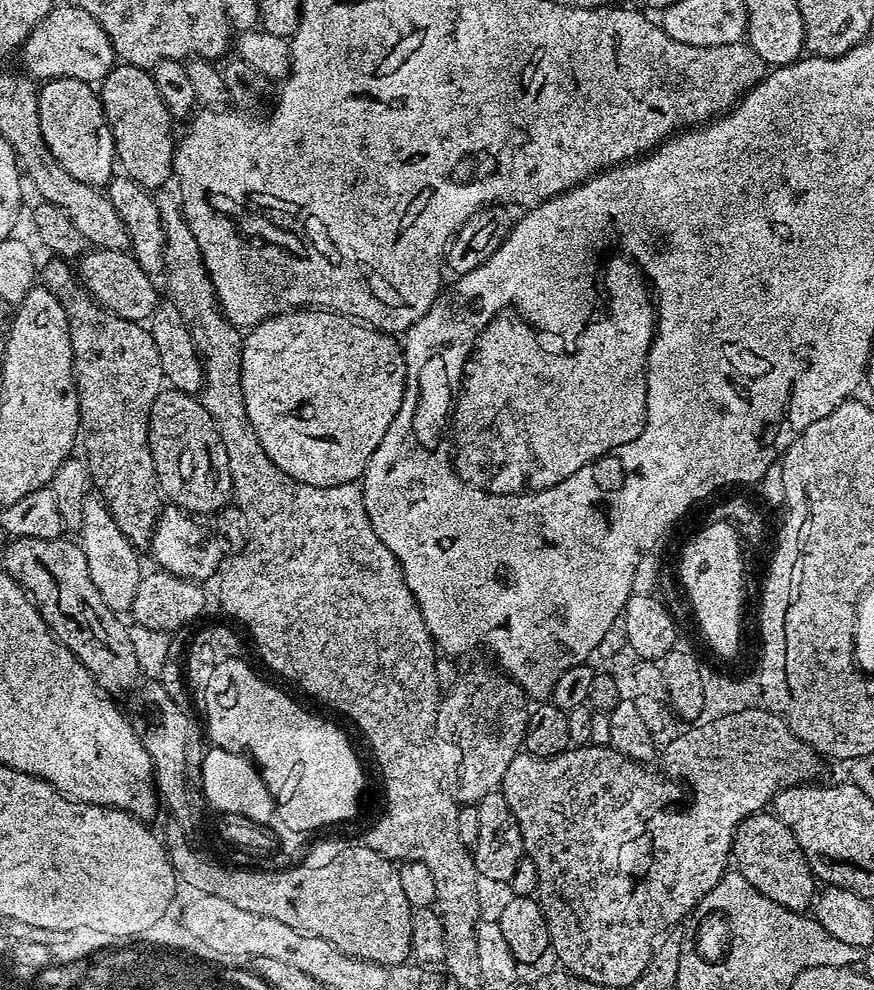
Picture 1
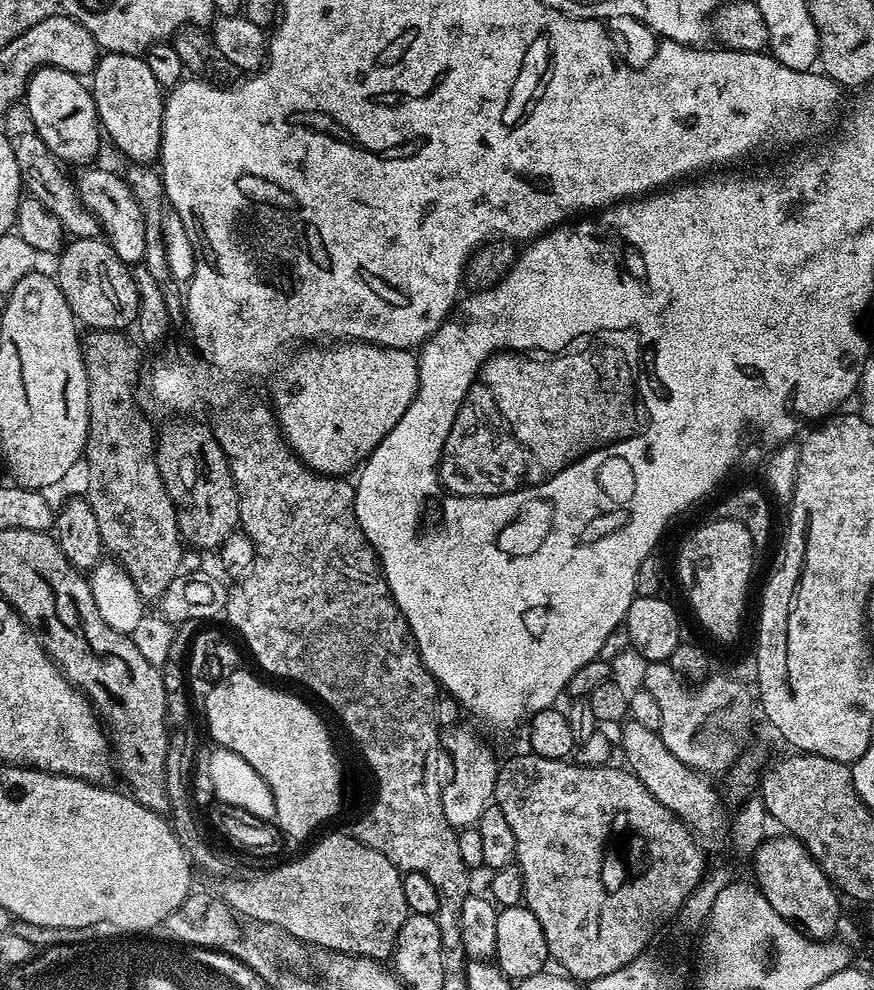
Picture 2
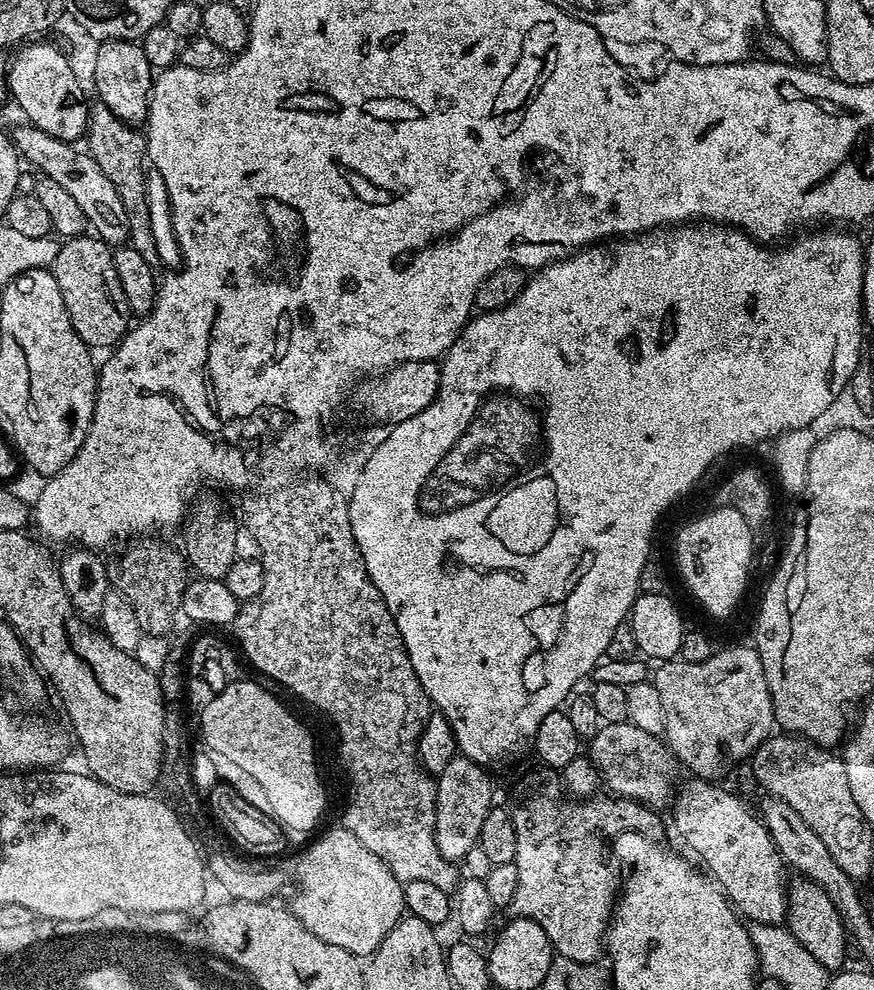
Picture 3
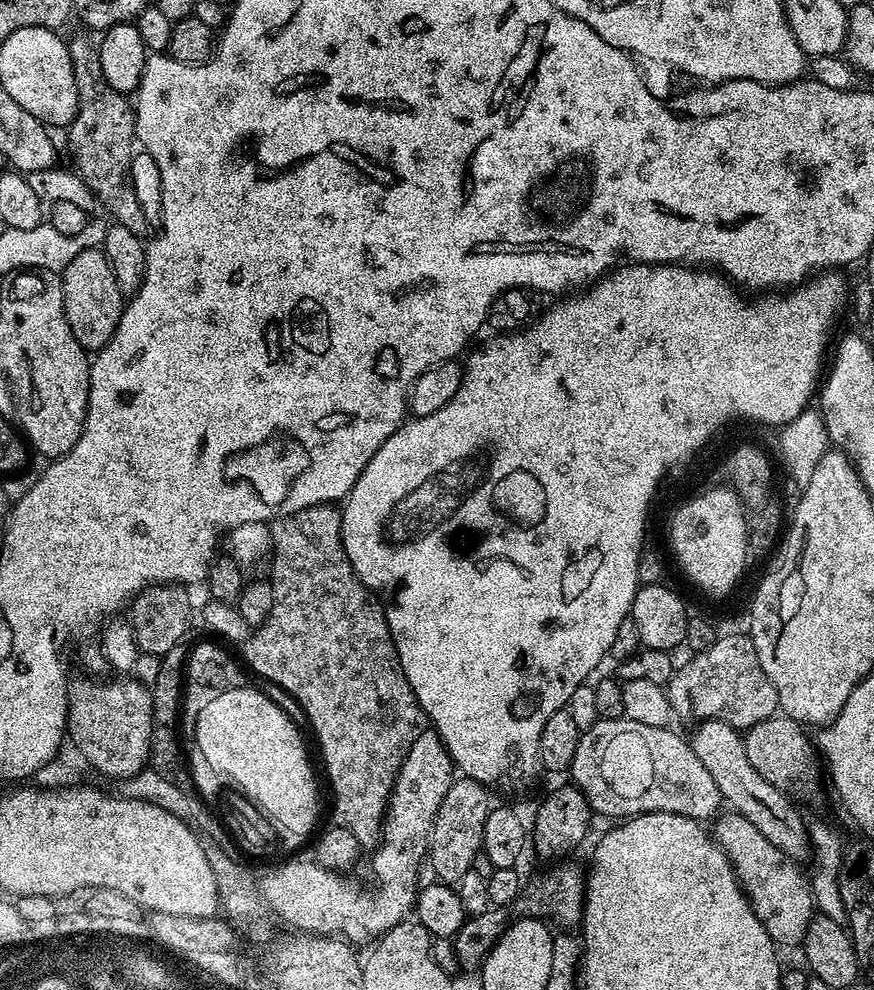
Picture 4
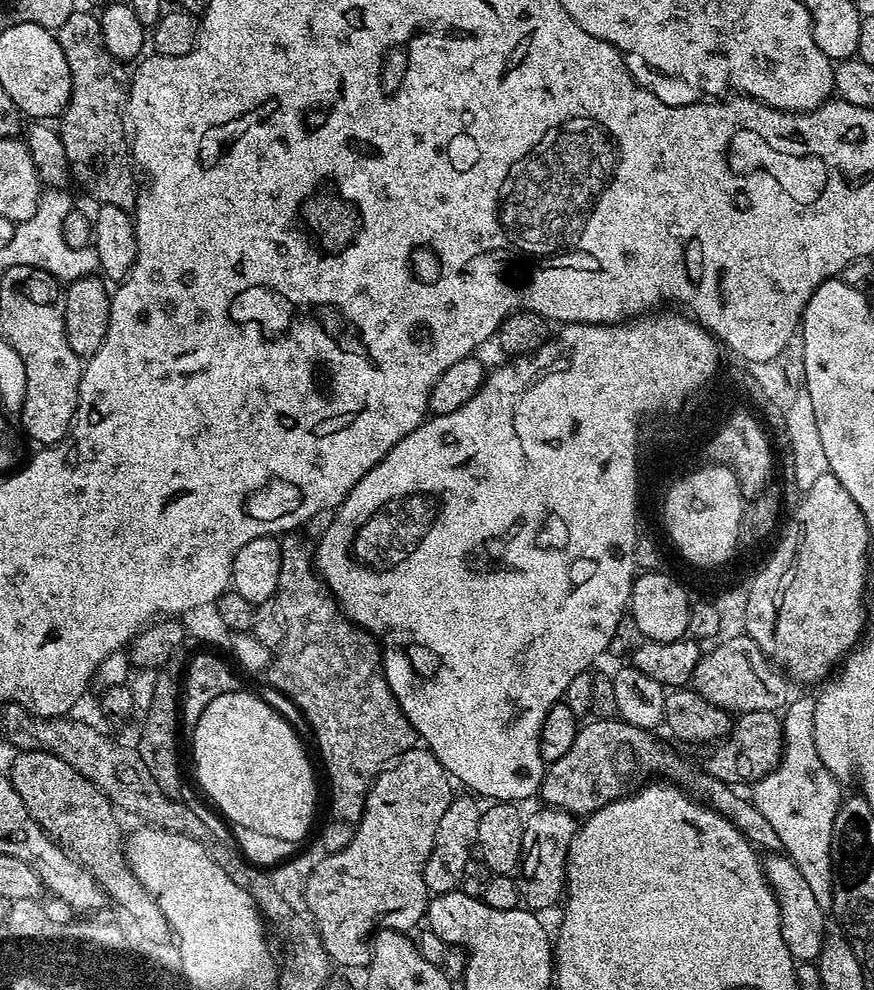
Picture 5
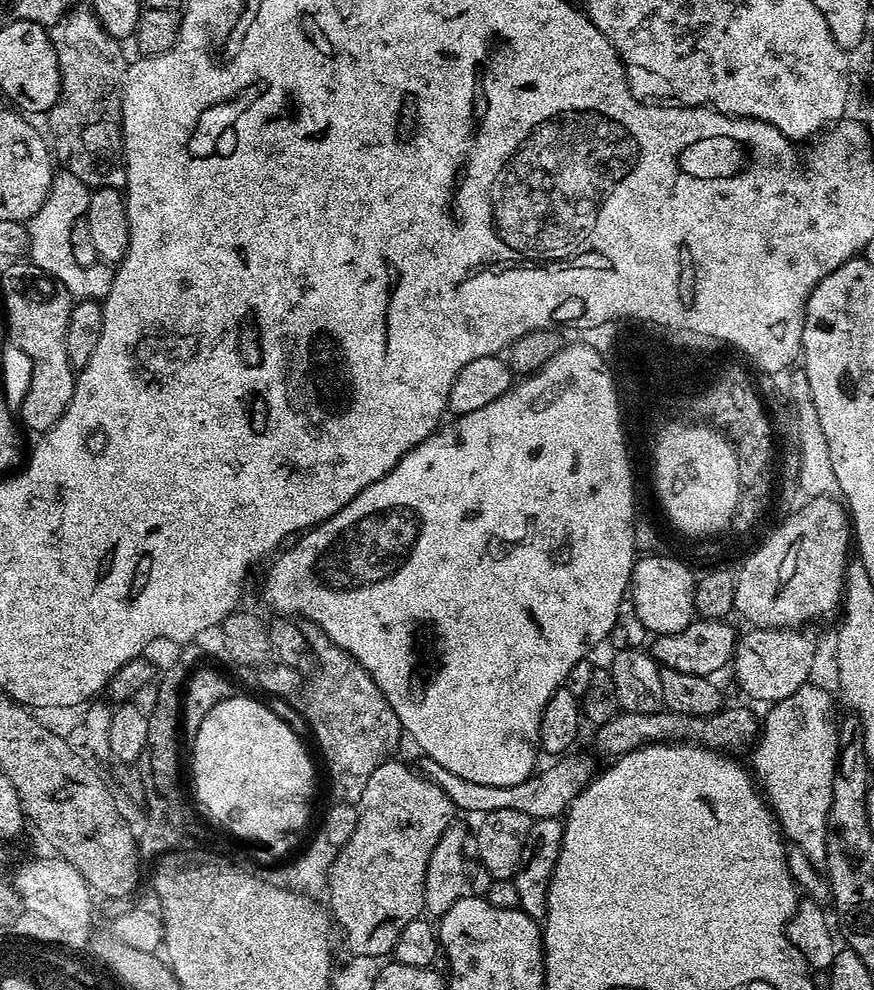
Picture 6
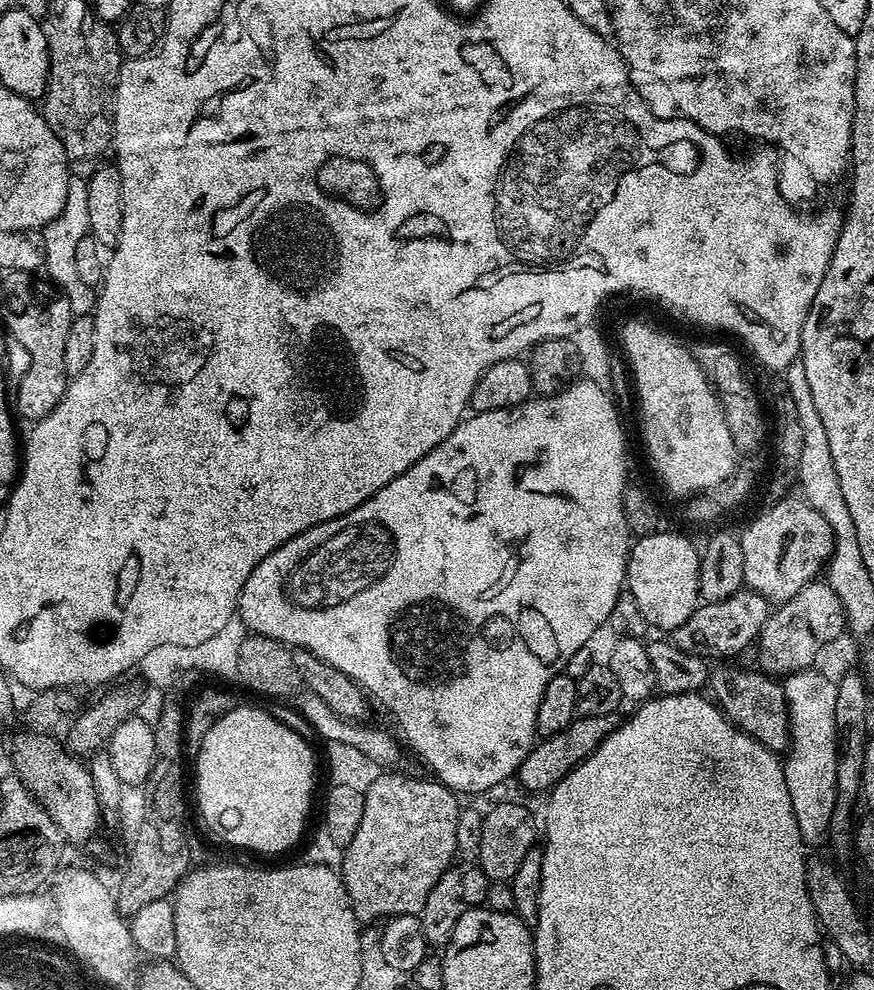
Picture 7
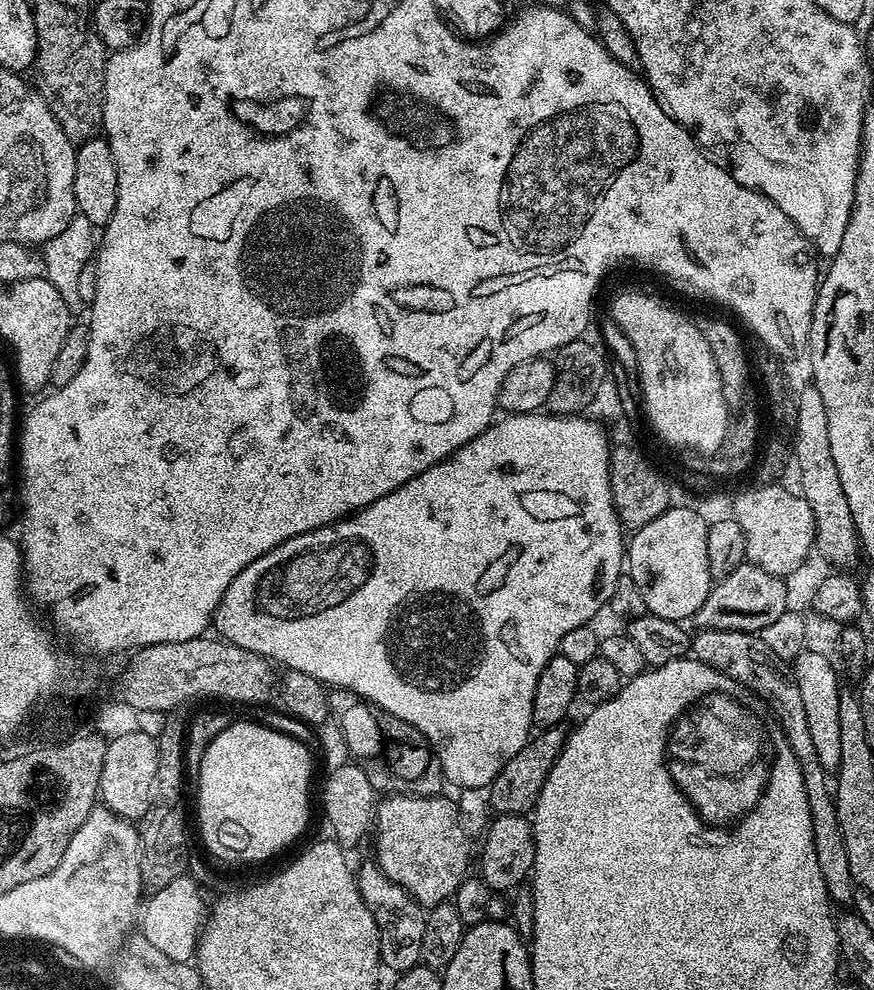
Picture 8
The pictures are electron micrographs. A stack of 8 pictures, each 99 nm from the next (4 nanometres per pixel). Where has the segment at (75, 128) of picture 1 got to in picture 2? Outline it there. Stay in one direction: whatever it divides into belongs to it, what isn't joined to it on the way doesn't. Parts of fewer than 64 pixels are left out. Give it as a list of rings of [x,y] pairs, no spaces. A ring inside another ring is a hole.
[[[39,68],[28,79],[26,107],[36,132],[57,161],[79,166],[95,161],[92,159],[100,148],[102,129],[89,85],[81,77],[61,68]]]

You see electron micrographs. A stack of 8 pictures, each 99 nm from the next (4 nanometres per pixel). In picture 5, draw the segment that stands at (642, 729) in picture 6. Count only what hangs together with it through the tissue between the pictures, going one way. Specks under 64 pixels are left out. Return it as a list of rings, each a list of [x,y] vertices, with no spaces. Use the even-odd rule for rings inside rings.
[[[766,710],[742,712],[735,717],[731,732],[719,741],[711,749],[713,752],[705,758],[703,771],[722,781],[732,778],[728,776],[734,775],[735,772],[740,780],[752,776],[751,779],[757,781],[775,770],[783,754],[783,748],[783,723],[776,712]]]

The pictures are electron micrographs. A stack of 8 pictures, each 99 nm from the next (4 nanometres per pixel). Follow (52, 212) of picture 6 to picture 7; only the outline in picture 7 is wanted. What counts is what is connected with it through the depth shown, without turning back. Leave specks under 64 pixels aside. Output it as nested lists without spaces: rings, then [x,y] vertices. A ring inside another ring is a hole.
[[[73,175],[66,186],[66,204],[62,206],[62,214],[58,214],[52,220],[47,221],[42,228],[44,245],[46,246],[44,268],[47,279],[51,280],[64,293],[66,302],[70,302],[73,317],[95,313],[98,295],[96,288],[86,286],[86,282],[82,282],[82,278],[78,278],[78,270],[74,263],[74,253],[78,242],[82,242],[82,238],[89,235],[90,205],[86,199],[87,189],[87,179]]]

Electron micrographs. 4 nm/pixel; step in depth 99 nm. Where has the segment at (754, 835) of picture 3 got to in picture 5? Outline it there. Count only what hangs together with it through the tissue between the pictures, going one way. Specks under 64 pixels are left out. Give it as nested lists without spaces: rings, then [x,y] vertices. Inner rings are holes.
[[[771,853],[763,861],[764,875],[779,902],[782,940],[791,956],[798,962],[815,961],[820,956],[826,935],[826,911],[820,908],[800,870],[781,853]]]

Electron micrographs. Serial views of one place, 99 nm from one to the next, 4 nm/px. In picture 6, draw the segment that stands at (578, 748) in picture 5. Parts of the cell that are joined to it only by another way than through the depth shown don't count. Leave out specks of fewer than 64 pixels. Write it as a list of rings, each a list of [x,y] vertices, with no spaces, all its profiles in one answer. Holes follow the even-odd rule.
[[[565,754],[553,759],[549,768],[541,767],[526,782],[518,782],[518,786],[481,786],[478,782],[467,781],[466,778],[451,773],[450,770],[446,770],[444,766],[425,755],[421,755],[414,766],[421,776],[434,782],[450,798],[457,811],[474,812],[474,815],[480,816],[494,810],[519,810],[534,821],[563,817],[568,811],[568,805],[592,781],[594,769],[592,769],[591,758],[572,755]]]

